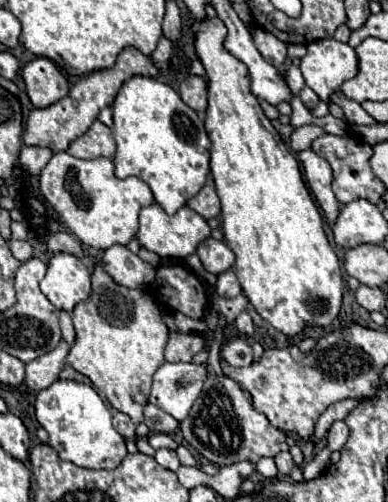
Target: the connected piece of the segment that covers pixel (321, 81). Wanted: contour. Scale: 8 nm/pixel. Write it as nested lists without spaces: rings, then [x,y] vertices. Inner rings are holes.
[[[336,39],[312,41],[308,53],[302,57],[300,71],[306,85],[326,101],[332,91],[336,91],[344,81],[358,73],[356,51],[348,43]]]

